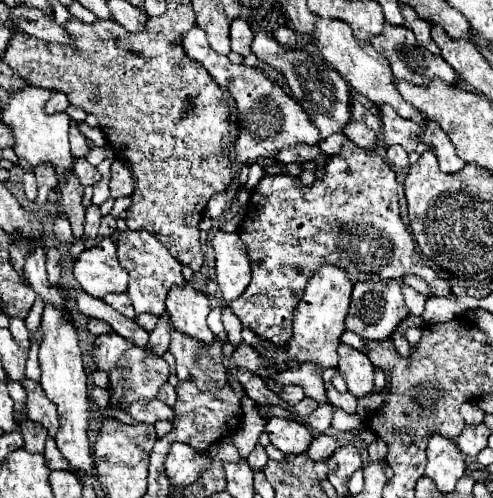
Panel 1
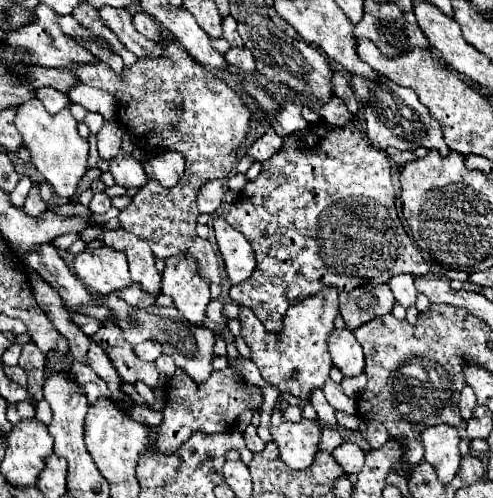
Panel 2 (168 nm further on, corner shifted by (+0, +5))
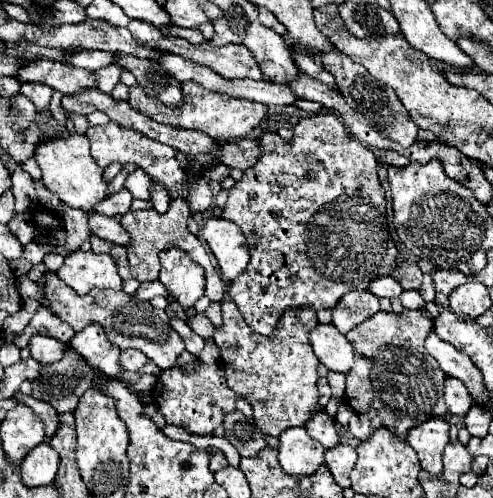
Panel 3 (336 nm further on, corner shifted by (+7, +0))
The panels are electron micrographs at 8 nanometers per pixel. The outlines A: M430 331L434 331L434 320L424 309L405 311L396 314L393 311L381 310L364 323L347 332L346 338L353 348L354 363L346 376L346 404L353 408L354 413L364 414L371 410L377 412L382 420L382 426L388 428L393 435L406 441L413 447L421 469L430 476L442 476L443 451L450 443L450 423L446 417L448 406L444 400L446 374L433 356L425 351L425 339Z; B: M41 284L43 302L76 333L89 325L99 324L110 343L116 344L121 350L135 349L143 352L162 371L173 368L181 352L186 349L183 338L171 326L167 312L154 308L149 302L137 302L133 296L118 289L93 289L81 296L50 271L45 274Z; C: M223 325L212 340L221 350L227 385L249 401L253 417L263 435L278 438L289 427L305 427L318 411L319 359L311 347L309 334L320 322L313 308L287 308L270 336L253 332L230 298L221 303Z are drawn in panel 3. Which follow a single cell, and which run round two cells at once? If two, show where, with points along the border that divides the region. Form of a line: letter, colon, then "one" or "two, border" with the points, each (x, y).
A: two, border (445, 419), (434, 416), (415, 425), (408, 432), (406, 440)
B: one
C: one

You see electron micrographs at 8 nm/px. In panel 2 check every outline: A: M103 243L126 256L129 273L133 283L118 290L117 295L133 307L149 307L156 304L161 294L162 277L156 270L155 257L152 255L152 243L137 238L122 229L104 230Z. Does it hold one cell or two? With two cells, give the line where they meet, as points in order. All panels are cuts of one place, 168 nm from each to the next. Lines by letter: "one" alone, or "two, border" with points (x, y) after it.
A: two, border (133, 283), (135, 282), (149, 294), (156, 296)

